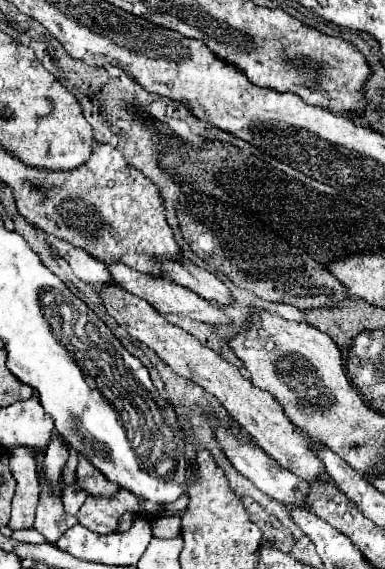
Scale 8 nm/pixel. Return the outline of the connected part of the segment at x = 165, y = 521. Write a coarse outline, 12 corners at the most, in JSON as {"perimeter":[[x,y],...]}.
{"perimeter":[[179,516],[151,522],[155,538],[173,538],[181,532]]}

